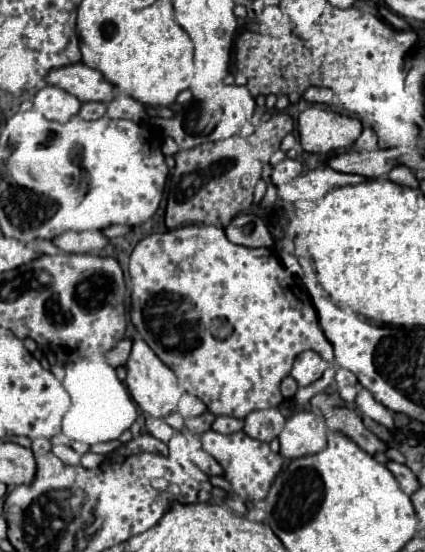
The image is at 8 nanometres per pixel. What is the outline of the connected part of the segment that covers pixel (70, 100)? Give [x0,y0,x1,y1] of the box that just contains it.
[33,85,81,123]

